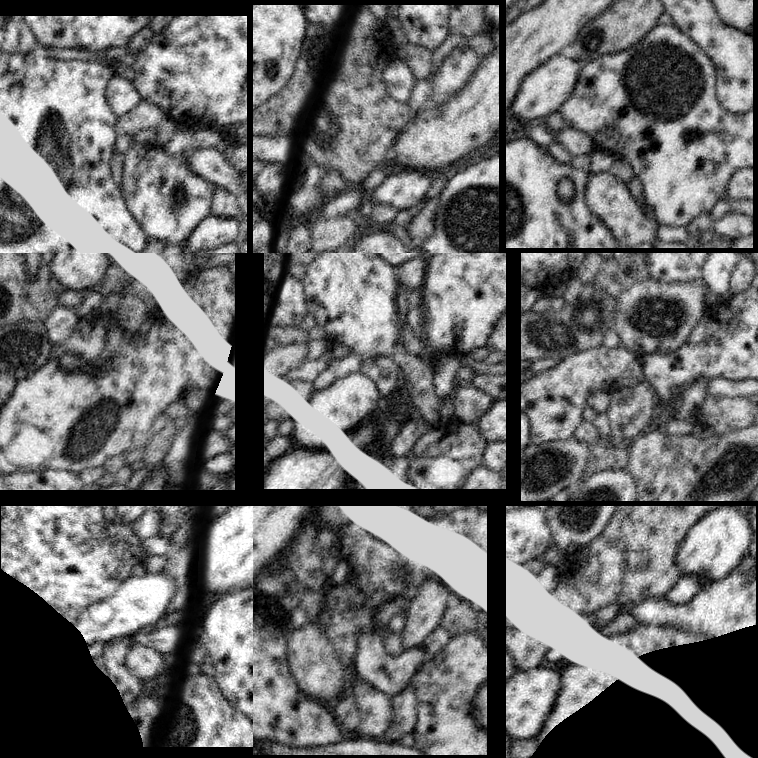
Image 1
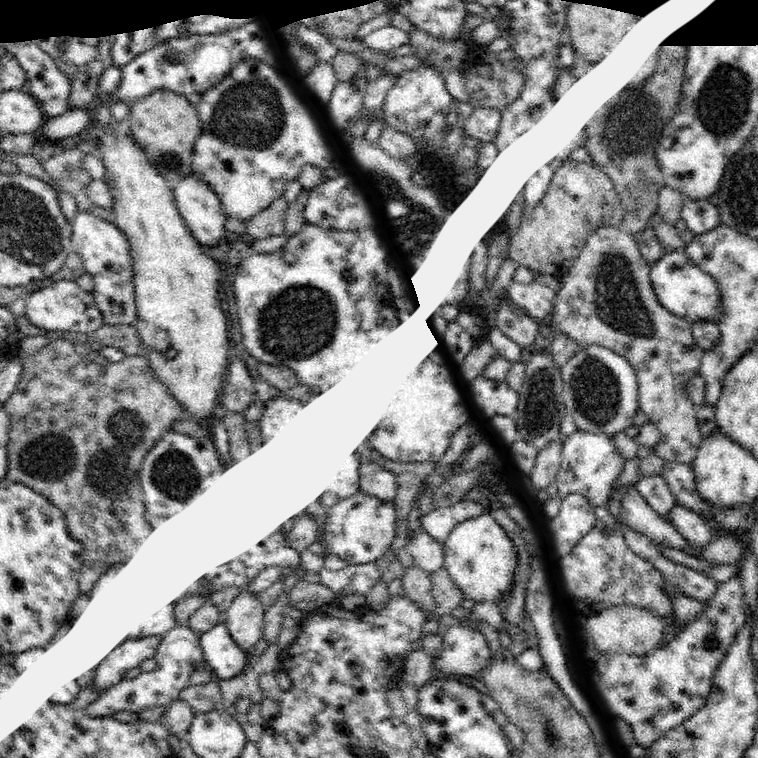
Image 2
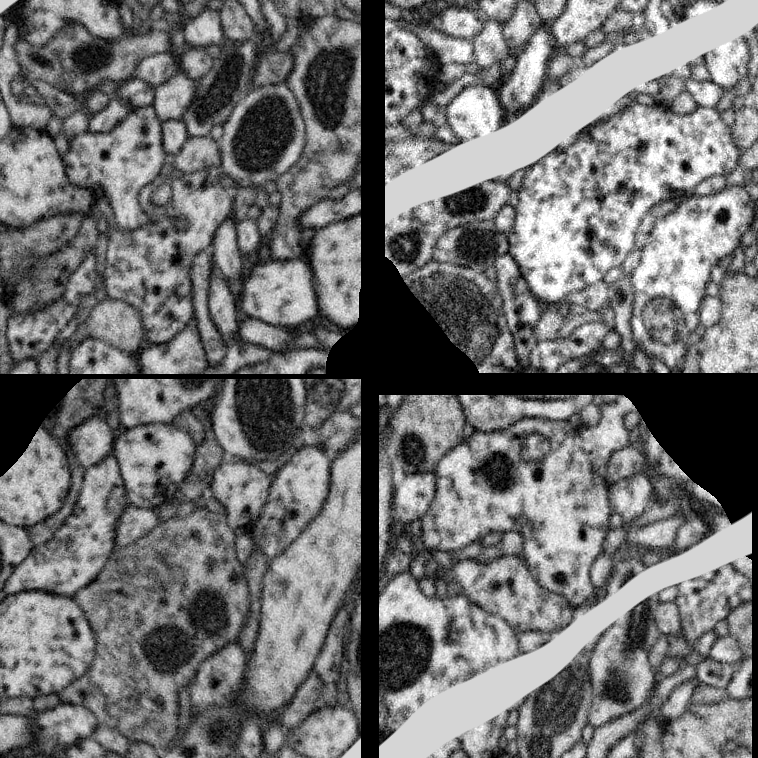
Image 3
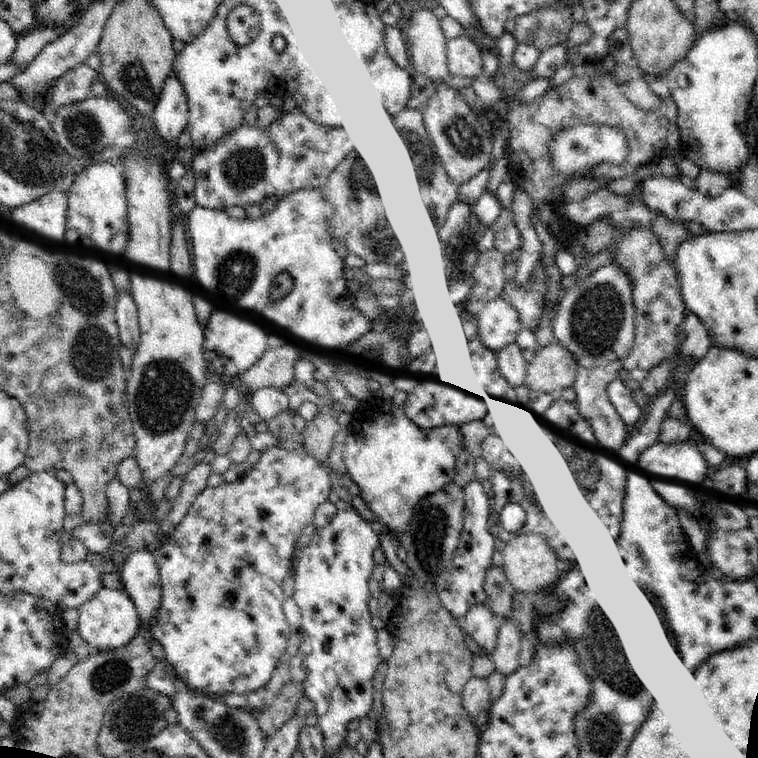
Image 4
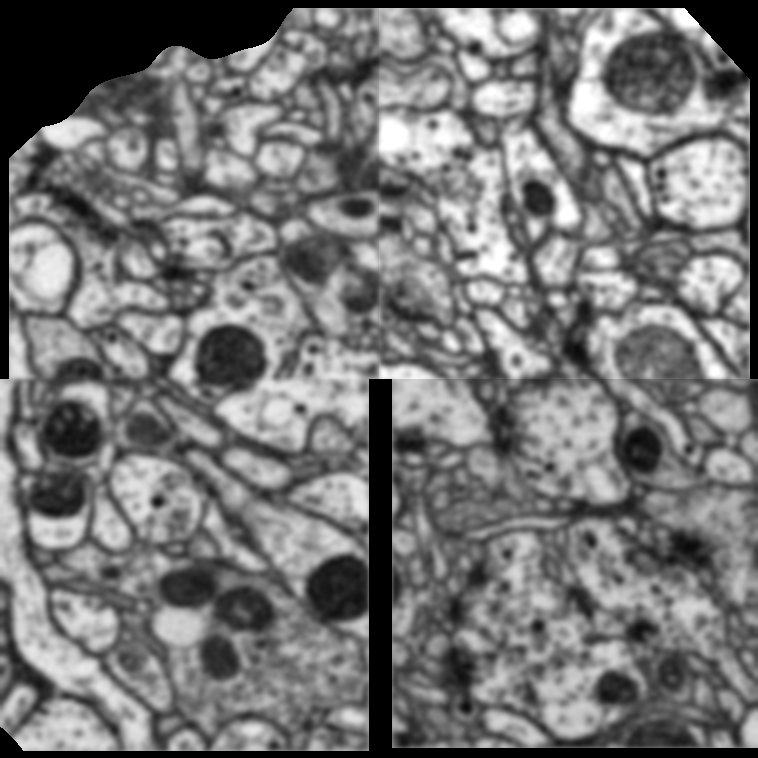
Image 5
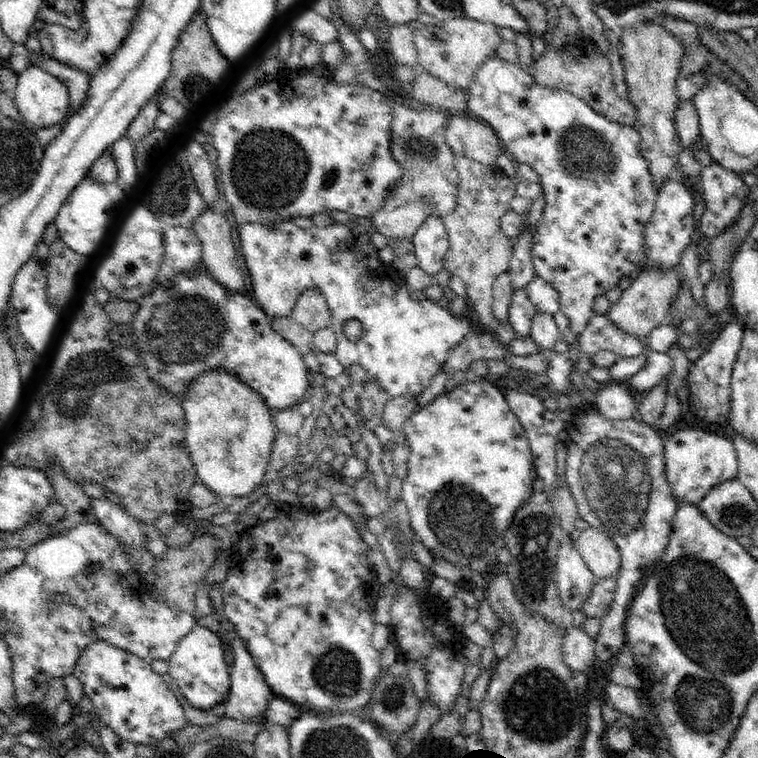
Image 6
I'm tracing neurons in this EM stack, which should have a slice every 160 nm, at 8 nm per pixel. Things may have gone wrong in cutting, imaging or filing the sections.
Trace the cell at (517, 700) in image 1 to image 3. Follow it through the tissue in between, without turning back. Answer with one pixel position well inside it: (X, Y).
(283, 293)

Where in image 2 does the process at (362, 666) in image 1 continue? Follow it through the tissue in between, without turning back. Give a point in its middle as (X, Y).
(654, 489)

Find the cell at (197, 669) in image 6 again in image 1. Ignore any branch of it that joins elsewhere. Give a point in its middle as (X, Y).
(80, 263)

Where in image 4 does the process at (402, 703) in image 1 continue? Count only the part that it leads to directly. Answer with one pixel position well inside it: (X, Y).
(596, 322)

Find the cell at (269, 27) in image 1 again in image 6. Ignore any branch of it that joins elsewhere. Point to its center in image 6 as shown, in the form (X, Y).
(12, 498)

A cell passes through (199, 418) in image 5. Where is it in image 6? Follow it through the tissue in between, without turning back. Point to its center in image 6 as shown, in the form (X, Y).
(204, 172)

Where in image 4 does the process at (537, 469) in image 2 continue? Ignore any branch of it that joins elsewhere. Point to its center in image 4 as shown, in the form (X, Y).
(554, 368)

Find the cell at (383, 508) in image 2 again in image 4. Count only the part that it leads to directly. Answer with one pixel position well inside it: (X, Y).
(269, 402)

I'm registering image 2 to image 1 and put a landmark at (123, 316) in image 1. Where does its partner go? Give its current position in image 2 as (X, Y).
(277, 710)

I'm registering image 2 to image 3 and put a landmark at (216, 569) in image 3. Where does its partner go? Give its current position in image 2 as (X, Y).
(91, 379)

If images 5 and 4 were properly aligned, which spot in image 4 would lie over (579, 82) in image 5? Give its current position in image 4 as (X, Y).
(726, 257)

